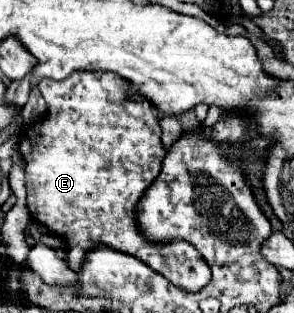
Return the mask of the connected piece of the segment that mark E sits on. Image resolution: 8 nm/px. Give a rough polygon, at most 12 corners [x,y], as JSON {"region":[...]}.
{"region":[[115,73],[41,79],[27,207],[81,271],[105,245],[179,289],[211,269],[135,207],[165,147]]}

